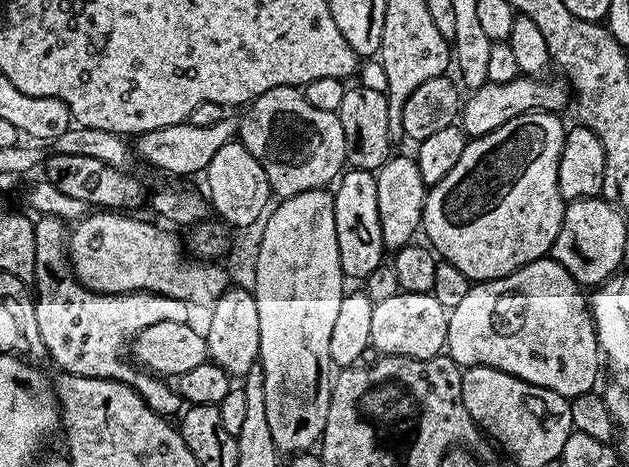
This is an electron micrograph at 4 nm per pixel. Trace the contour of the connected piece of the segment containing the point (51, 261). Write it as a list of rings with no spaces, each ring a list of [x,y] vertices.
[[[42,215],[34,223],[34,234],[35,319],[39,321],[39,338],[43,338],[48,359],[53,359],[61,372],[118,380],[131,386],[135,394],[147,394],[153,402],[176,401],[176,387],[168,379],[154,376],[134,364],[132,359],[127,358],[127,345],[155,322],[188,321],[190,305],[179,298],[167,298],[157,292],[123,292],[116,296],[92,292],[70,275],[66,225],[54,216]]]

